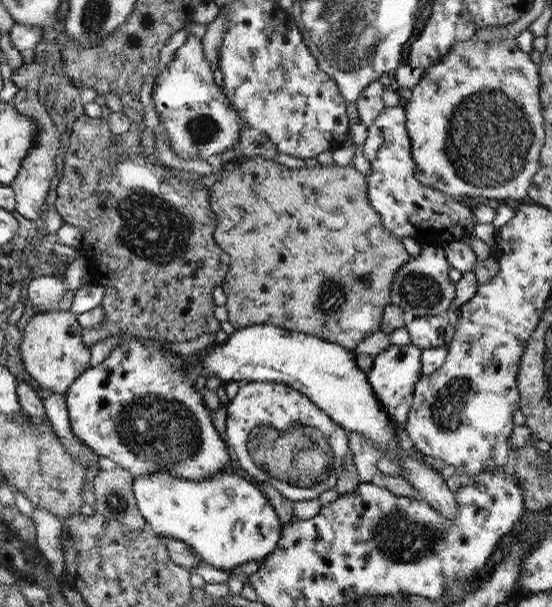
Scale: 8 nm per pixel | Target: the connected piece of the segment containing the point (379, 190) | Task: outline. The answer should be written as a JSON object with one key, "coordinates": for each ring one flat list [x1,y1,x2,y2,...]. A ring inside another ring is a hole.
{"coordinates":[[402,106,387,107,368,128,368,138,363,144,371,173,367,175,370,185,370,200,375,209,382,216,383,225,398,238,412,237,416,243,424,245,438,245,444,247,454,241,465,241,474,233,474,214,470,205,448,196,436,188,426,186,416,178,417,163,413,159,411,136,408,135,406,124,406,108]]}

